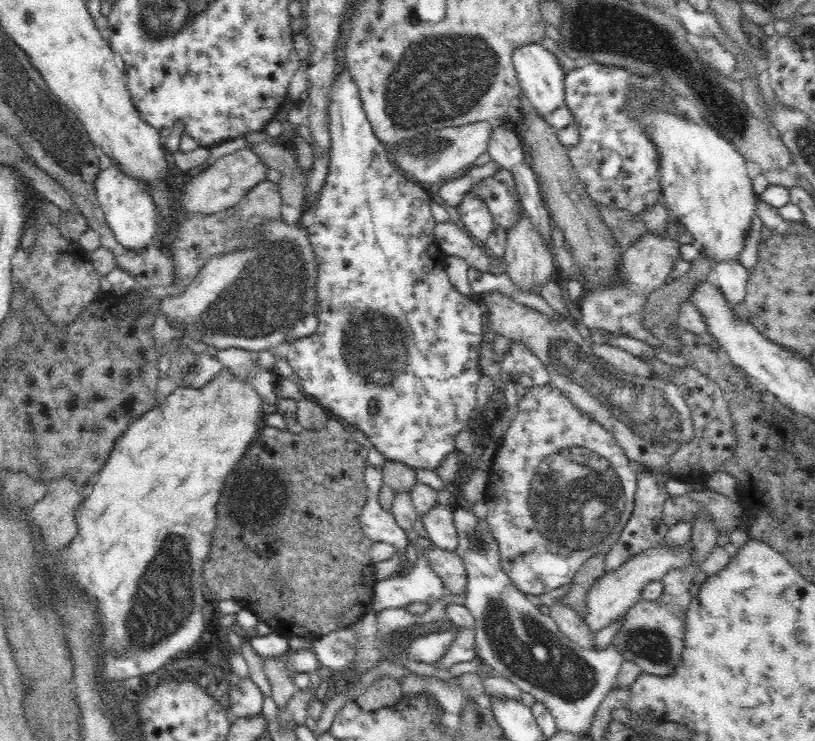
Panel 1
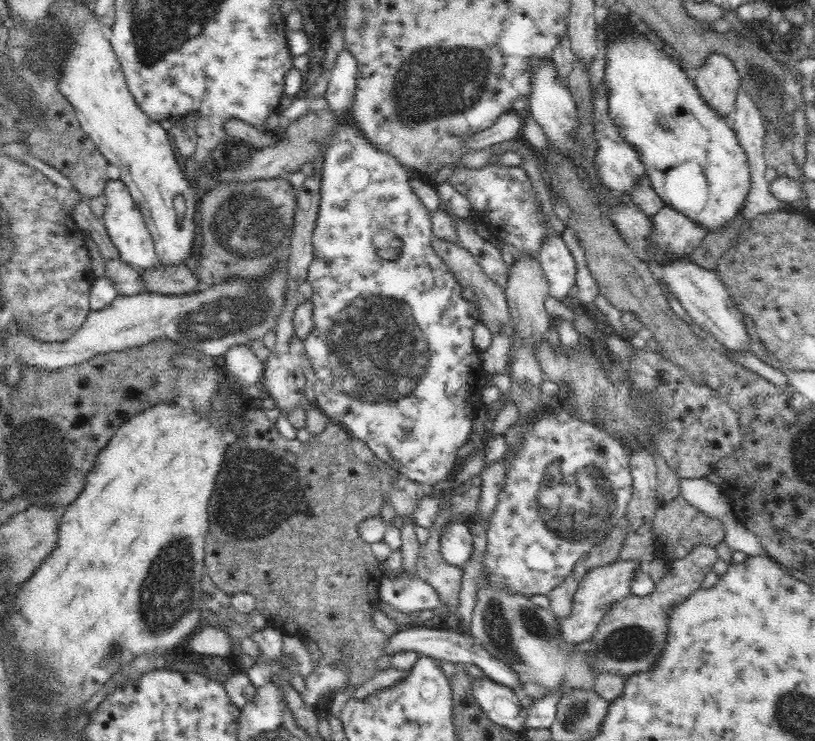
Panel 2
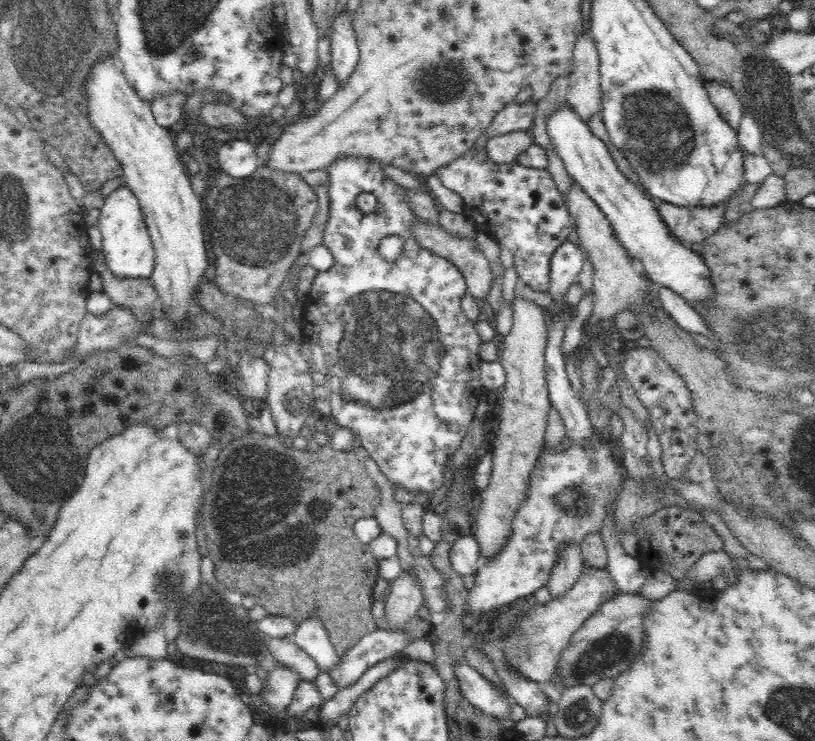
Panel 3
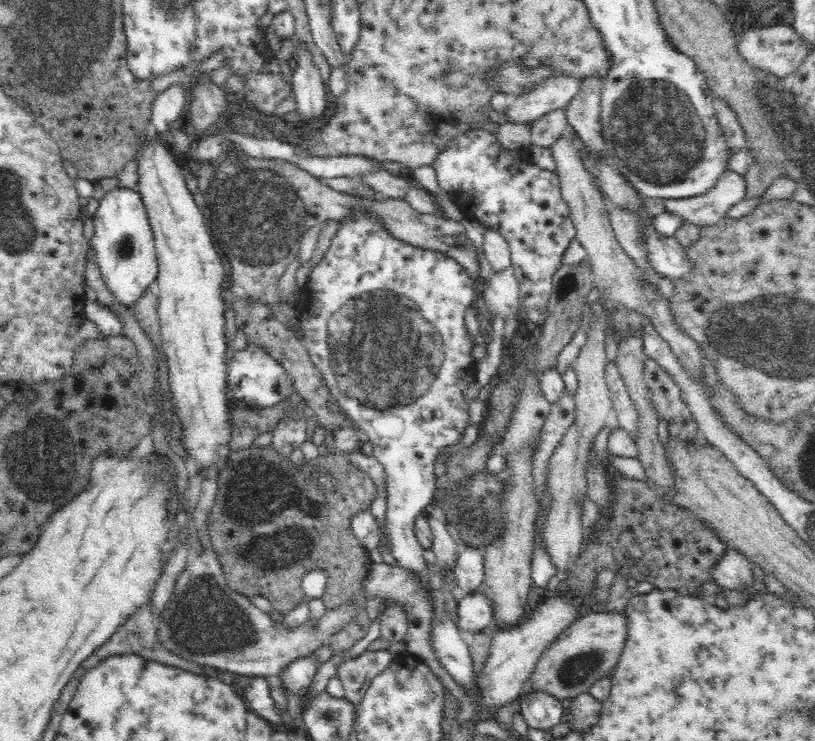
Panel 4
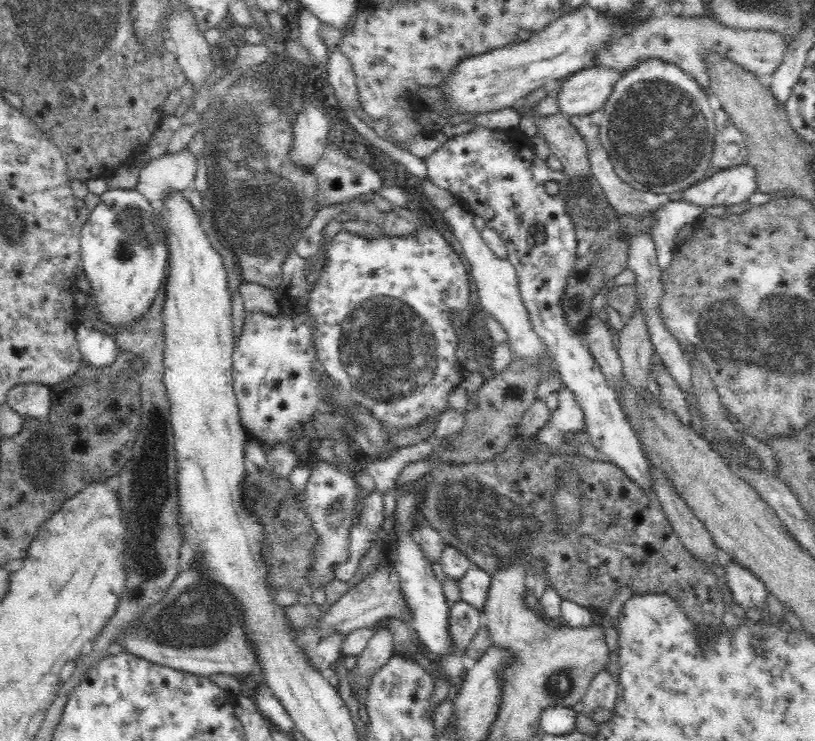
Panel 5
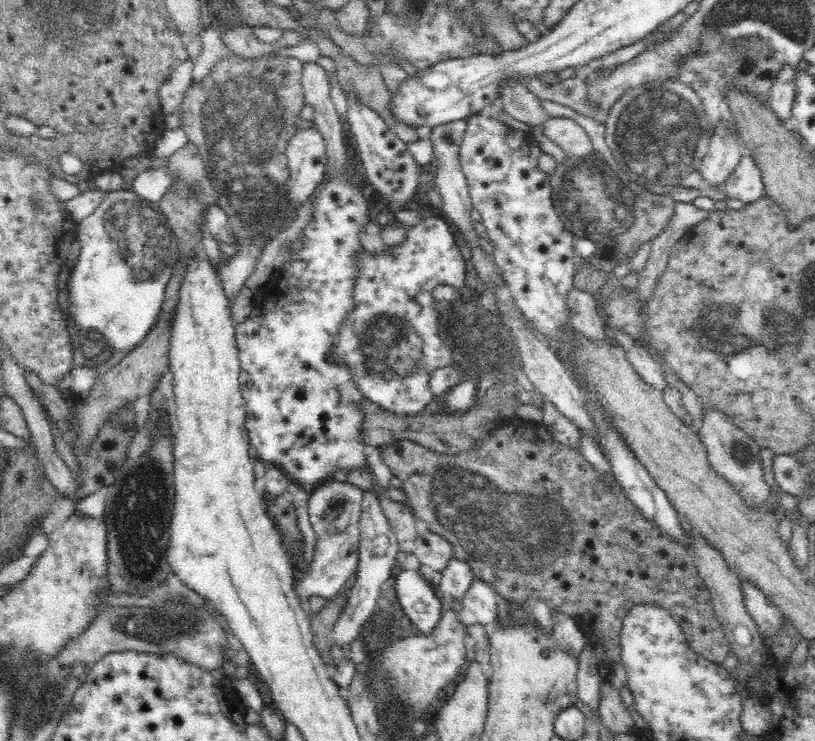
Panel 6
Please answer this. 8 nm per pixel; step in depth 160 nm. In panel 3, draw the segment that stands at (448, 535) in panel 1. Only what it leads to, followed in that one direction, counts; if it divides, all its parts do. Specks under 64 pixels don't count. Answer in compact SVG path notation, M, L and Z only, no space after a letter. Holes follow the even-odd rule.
M472 533L458 538L454 546L450 549L449 559L452 570L460 576L470 576L476 574L481 563L481 550L477 538Z

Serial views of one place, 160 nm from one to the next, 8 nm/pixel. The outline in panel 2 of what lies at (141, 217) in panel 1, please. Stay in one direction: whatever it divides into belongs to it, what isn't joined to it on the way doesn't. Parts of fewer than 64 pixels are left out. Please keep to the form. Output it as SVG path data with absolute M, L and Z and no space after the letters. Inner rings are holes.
M109 179L106 182L104 200L106 204L101 220L108 231L108 235L110 235L110 239L112 239L112 243L119 251L122 263L128 265L136 272L152 270L158 264L154 241L142 218L142 211L132 198L126 184L121 179Z

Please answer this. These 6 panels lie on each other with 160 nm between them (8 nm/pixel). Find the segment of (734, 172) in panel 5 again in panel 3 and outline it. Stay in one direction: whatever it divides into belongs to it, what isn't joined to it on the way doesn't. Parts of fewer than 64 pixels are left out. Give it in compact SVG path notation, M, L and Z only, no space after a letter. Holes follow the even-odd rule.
M727 200L716 206L676 206L661 202L657 209L669 231L682 244L689 246L704 243L719 229L725 220L726 205Z

